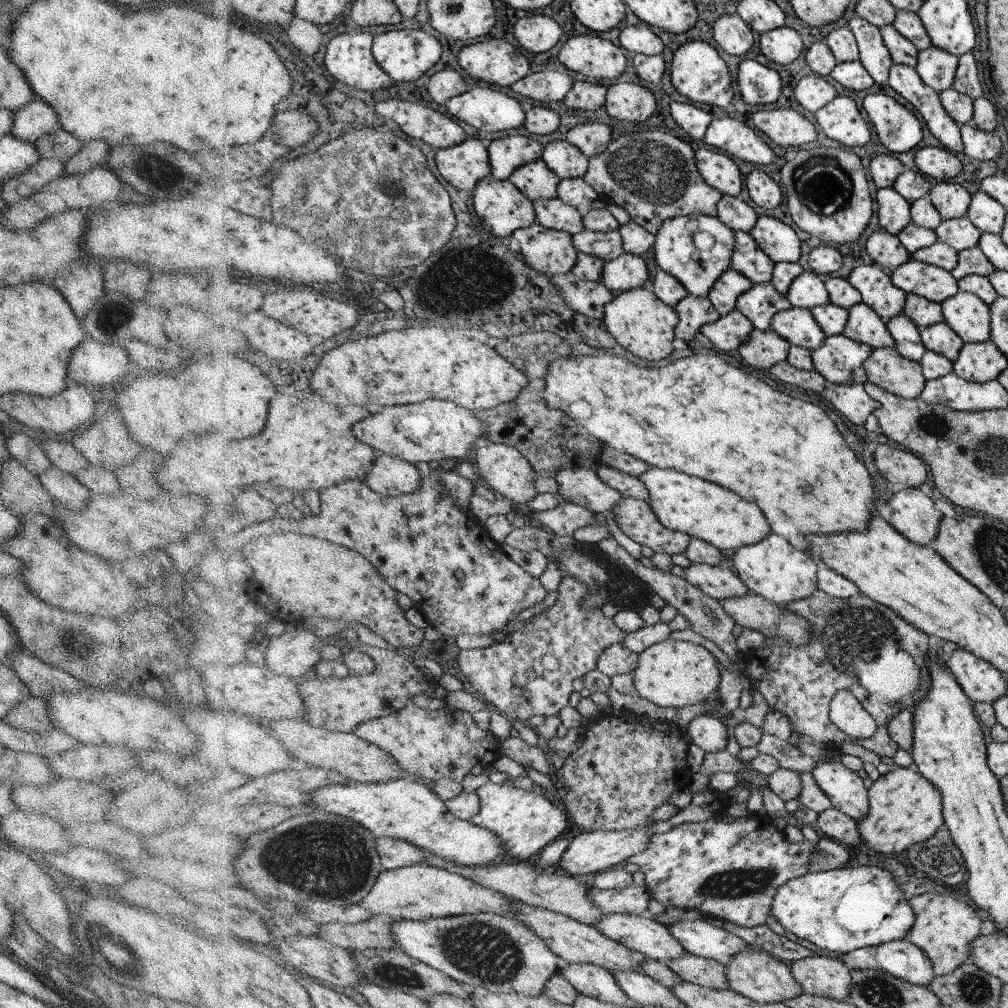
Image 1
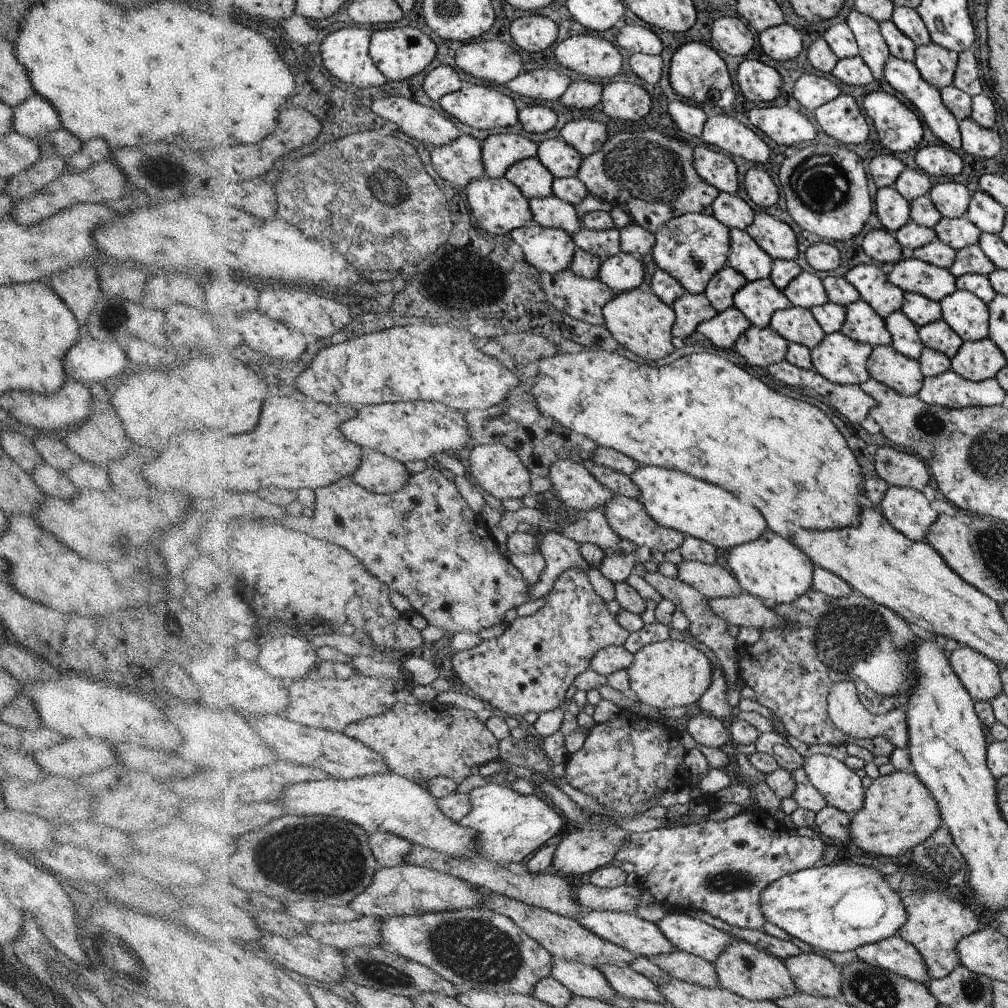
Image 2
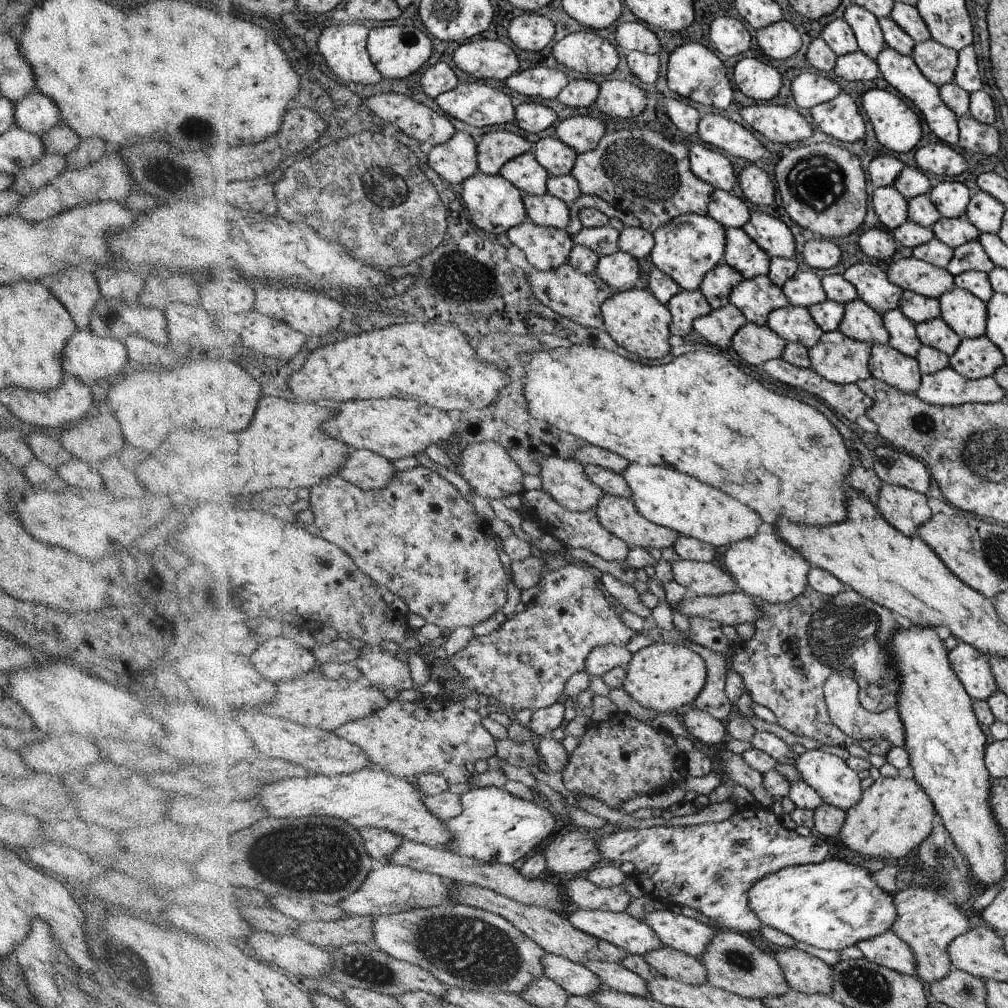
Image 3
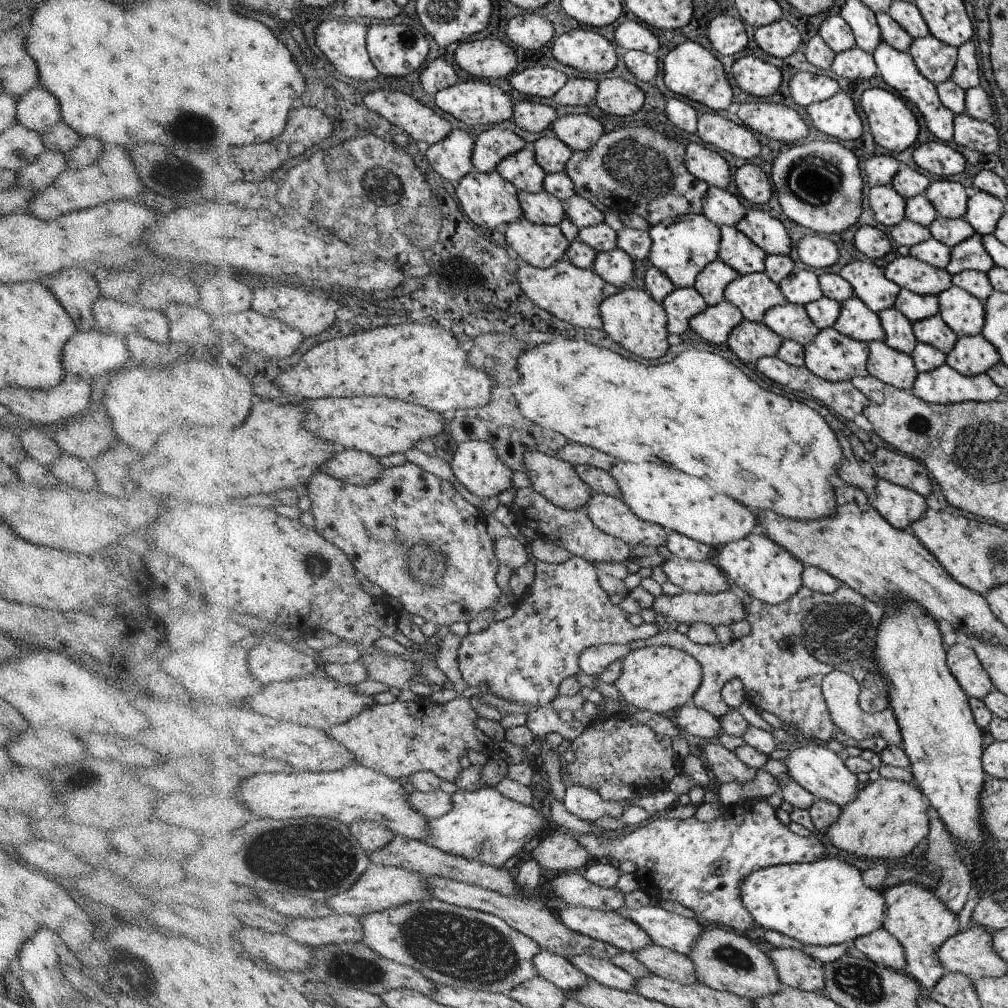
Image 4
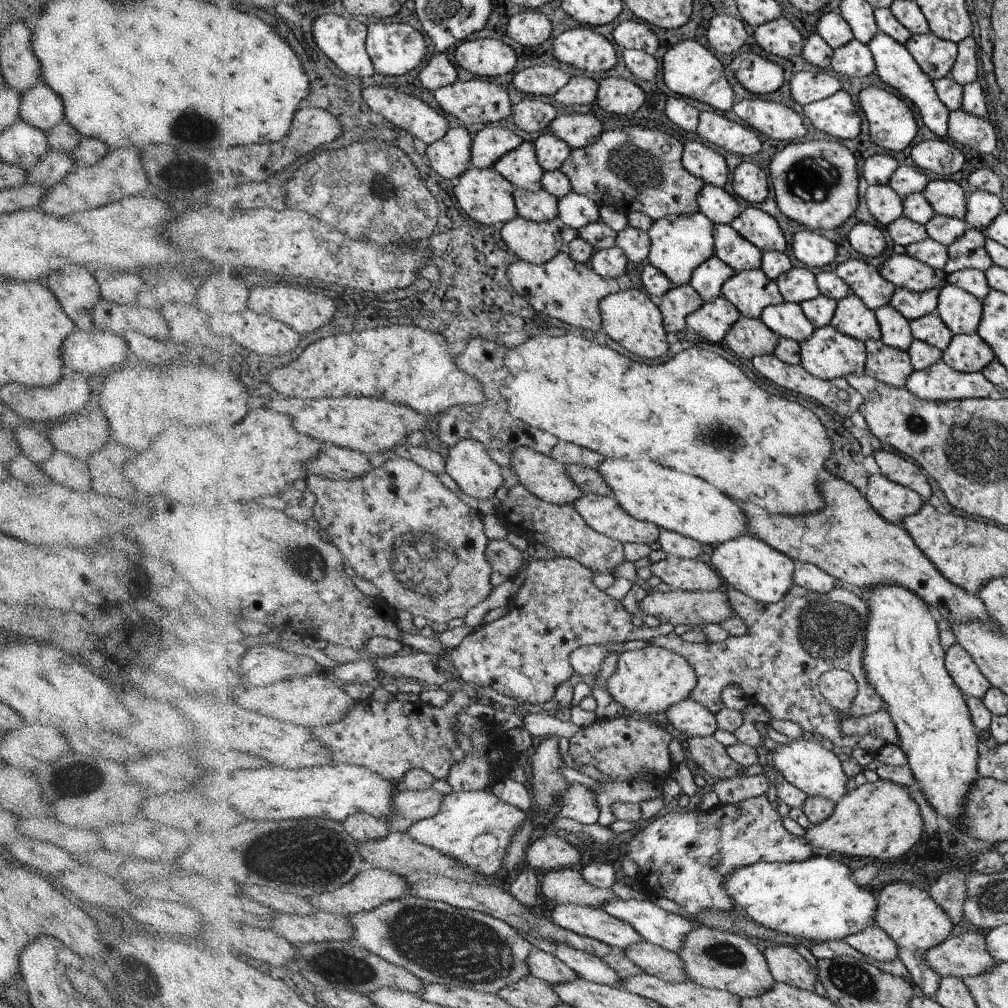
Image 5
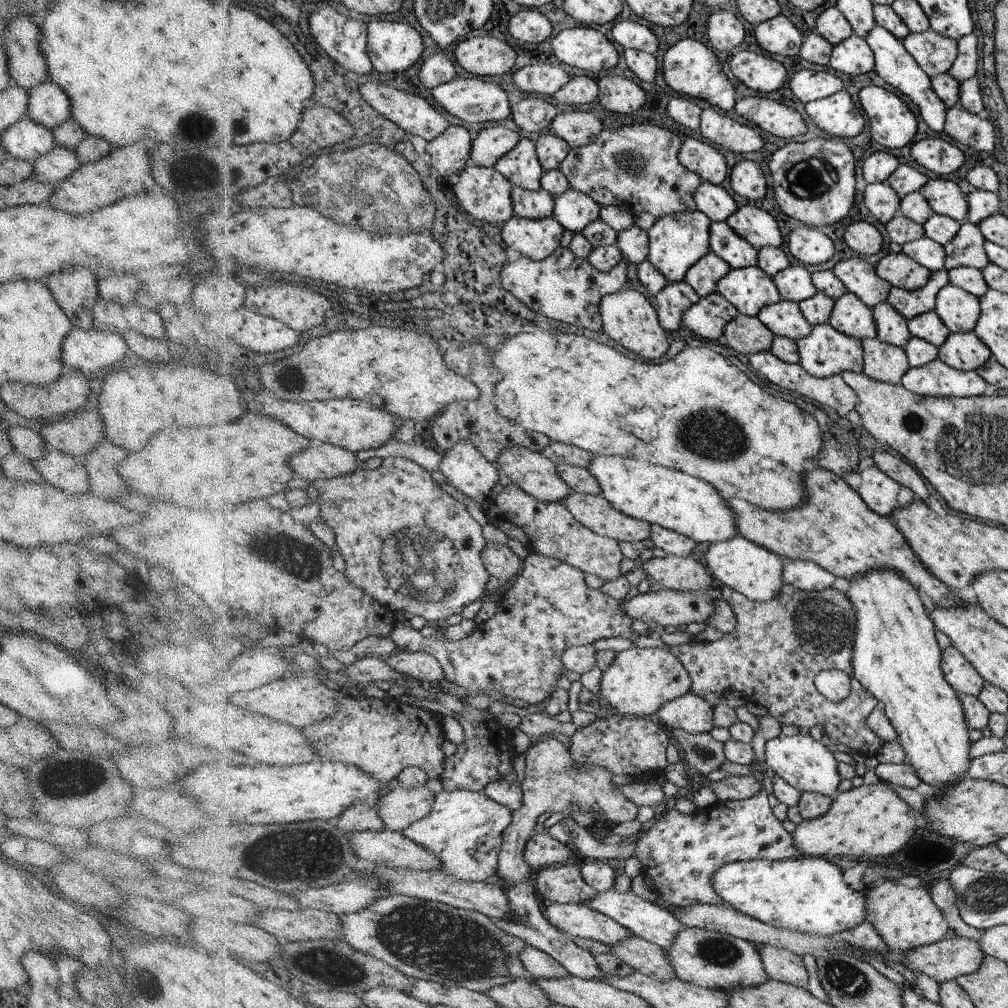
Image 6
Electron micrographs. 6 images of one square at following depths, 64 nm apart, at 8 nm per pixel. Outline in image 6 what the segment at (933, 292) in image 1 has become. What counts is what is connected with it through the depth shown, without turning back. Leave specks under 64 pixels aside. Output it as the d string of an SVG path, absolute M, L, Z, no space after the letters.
M890 253L876 264L876 272L892 287L919 290L931 282L933 272L901 253Z

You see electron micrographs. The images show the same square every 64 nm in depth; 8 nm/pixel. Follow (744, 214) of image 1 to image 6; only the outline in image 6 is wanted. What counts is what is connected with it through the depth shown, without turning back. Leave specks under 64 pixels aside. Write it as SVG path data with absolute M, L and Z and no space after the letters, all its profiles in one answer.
M703 181L695 195L695 202L700 212L711 217L711 222L724 222L730 219L738 208L734 198L722 186L714 186L706 181Z

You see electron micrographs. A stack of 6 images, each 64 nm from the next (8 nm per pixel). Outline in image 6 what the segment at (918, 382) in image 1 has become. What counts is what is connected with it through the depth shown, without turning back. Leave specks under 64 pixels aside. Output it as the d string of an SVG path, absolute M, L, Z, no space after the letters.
M878 337L863 339L864 367L863 373L878 381L888 384L902 384L904 375L911 370L910 361L907 358L906 349L881 341Z

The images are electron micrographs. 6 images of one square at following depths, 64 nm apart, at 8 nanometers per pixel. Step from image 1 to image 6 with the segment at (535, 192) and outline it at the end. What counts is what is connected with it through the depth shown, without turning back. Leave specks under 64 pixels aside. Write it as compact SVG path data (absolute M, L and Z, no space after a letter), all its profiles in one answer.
M527 138L518 147L507 152L494 168L499 169L514 188L535 191L542 186L545 170L539 161L538 146Z

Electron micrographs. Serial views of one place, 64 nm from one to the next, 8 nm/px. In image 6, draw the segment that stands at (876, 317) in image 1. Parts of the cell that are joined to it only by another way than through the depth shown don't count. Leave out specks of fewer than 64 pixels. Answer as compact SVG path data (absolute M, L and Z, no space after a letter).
M848 291L844 296L835 300L828 324L832 325L832 328L861 341L873 339L879 335L874 310L864 304L859 296Z

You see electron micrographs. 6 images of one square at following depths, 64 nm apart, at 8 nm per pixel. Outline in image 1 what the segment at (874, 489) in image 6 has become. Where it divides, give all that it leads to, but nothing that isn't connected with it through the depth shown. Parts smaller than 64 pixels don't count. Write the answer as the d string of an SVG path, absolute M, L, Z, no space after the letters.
M900 487L887 504L892 508L892 525L914 544L930 547L939 536L942 512L919 489Z

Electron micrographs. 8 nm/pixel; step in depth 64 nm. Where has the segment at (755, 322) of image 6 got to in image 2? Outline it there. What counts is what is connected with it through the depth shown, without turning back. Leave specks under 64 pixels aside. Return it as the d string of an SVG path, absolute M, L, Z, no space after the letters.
M752 325L733 350L751 366L768 368L786 358L788 342L771 327L758 328Z

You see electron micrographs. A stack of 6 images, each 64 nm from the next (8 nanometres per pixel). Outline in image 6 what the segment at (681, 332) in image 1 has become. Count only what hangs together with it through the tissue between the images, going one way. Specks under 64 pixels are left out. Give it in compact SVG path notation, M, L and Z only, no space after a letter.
M686 281L668 283L663 291L655 294L659 320L665 329L672 332L682 326L683 315L699 302L699 293Z

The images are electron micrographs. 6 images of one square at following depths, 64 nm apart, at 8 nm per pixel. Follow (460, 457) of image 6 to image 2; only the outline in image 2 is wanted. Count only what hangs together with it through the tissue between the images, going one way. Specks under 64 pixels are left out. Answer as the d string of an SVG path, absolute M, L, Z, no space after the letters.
M500 442L483 443L472 448L468 456L467 474L481 490L484 490L484 493L500 500L503 498L520 500L531 493L531 470L520 460L518 453Z

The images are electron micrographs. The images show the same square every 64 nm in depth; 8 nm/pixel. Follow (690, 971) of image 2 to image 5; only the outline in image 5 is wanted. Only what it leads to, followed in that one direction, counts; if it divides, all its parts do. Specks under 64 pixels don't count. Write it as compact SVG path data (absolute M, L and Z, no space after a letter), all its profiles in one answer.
M644 940L622 952L646 974L674 983L690 981L679 953Z

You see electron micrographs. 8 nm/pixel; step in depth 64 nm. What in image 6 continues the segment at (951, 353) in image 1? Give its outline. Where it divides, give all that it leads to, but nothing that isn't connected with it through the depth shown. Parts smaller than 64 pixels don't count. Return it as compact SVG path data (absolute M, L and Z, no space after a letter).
M935 310L915 316L914 319L907 320L907 322L912 337L927 340L938 348L947 342L952 333Z

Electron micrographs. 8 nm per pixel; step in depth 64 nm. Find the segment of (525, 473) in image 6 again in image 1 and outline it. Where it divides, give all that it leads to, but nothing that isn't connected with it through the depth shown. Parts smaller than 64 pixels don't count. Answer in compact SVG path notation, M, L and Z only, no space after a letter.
M564 468L556 482L568 503L582 506L596 514L614 511L623 500L623 494L608 485L598 473L587 468Z

